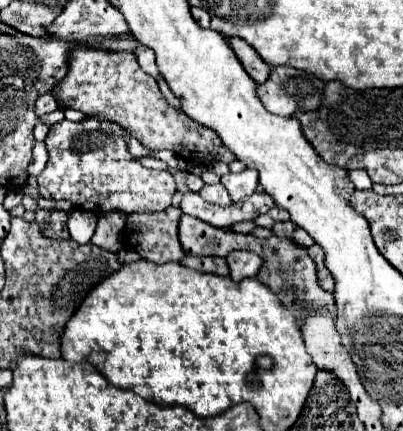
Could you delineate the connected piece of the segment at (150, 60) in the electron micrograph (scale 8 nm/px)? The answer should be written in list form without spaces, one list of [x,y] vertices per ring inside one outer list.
[[[142,45],[140,53],[136,53],[136,57],[138,57],[140,67],[144,67],[144,71],[146,71],[148,75],[152,75],[154,79],[158,79],[158,77],[160,77],[160,69],[158,69],[158,65],[156,65],[154,51],[152,51],[152,49],[148,49],[148,47],[144,47],[144,45]]]

